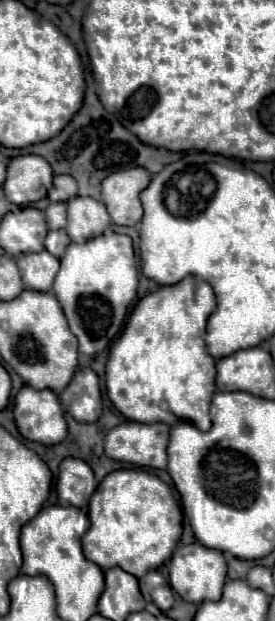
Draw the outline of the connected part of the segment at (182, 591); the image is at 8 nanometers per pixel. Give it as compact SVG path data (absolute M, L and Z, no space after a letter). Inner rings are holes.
M201 543L179 545L171 557L169 583L189 603L219 601L221 589L225 585L225 577L227 577L227 565L225 565L223 553L215 551L215 549L207 549Z

